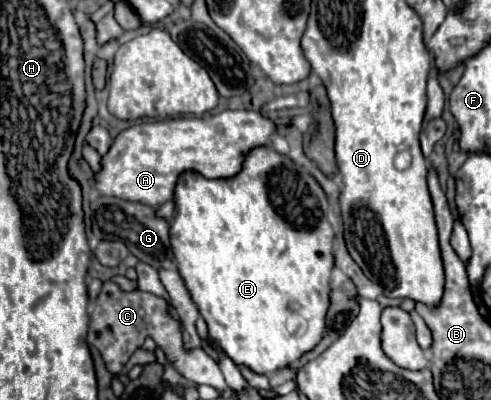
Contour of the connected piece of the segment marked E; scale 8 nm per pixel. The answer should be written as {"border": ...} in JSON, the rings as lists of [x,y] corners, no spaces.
{"border":[[[255,147],[247,153],[245,163],[243,163],[243,171],[231,179],[205,179],[199,173],[183,173],[177,181],[177,187],[175,187],[175,203],[177,203],[177,217],[173,219],[171,231],[169,231],[173,253],[177,259],[179,273],[191,293],[191,299],[199,307],[201,317],[205,319],[213,341],[217,341],[217,345],[237,365],[245,365],[253,373],[261,373],[261,375],[269,375],[269,373],[275,373],[283,367],[289,367],[291,363],[299,361],[301,355],[311,351],[325,335],[325,315],[329,309],[329,293],[331,293],[329,281],[331,281],[331,271],[333,271],[333,239],[335,239],[333,227],[327,219],[329,203],[327,203],[327,197],[325,197],[321,185],[315,181],[315,177],[309,175],[295,161],[279,155],[275,149]]]}

